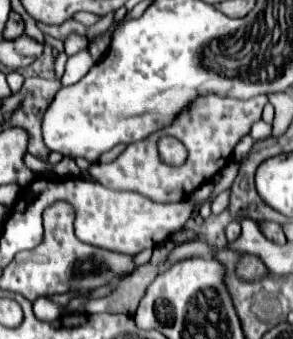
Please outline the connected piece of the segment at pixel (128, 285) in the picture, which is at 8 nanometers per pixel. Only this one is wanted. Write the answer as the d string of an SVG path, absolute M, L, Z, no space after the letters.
M164 241L162 245L154 247L152 259L144 265L138 265L126 279L114 287L114 291L102 299L90 299L86 303L86 313L124 313L134 315L142 295L146 293L148 285L168 267L168 255L176 245L172 241Z

